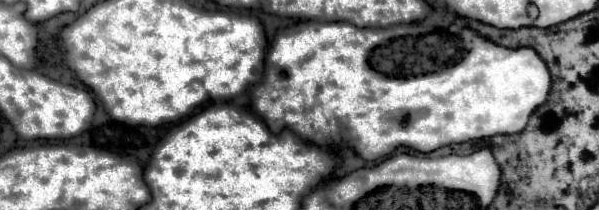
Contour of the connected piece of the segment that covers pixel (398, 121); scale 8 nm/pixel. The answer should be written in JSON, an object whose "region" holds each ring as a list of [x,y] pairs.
{"region":[[[305,21],[300,22],[295,27],[279,29],[275,33],[275,41],[269,47],[267,53],[267,75],[265,75],[265,89],[263,83],[251,87],[253,95],[253,107],[255,111],[265,119],[269,129],[273,133],[279,133],[281,129],[291,129],[299,137],[305,137],[305,141],[317,141],[317,145],[351,145],[357,155],[361,155],[367,161],[375,161],[379,157],[389,155],[393,149],[405,145],[413,147],[415,151],[435,151],[443,145],[453,145],[453,143],[465,143],[471,139],[483,139],[483,137],[493,137],[493,135],[511,135],[519,133],[525,129],[529,115],[547,101],[551,89],[551,73],[545,65],[545,61],[537,55],[535,49],[531,47],[519,47],[519,49],[509,49],[503,45],[497,45],[489,41],[487,37],[479,35],[477,31],[469,27],[451,27],[451,29],[437,29],[429,33],[417,33],[417,27],[413,25],[391,25],[385,29],[361,29],[351,23],[325,23],[325,21]]]}

